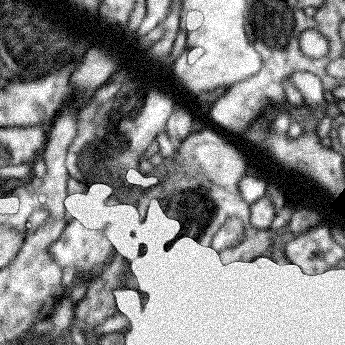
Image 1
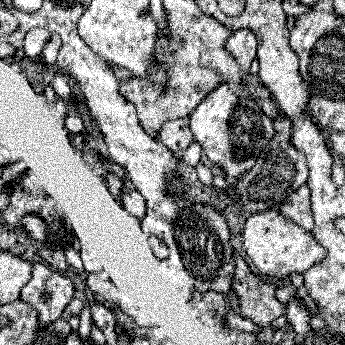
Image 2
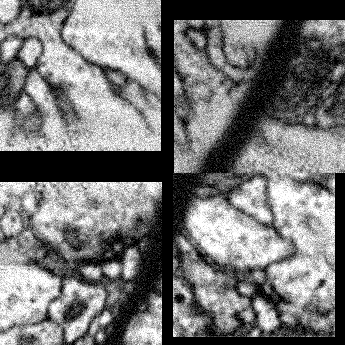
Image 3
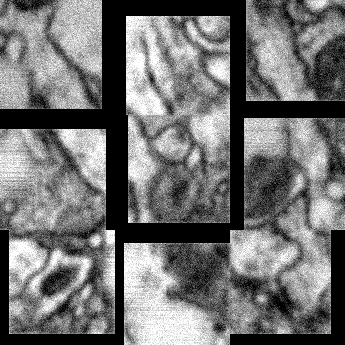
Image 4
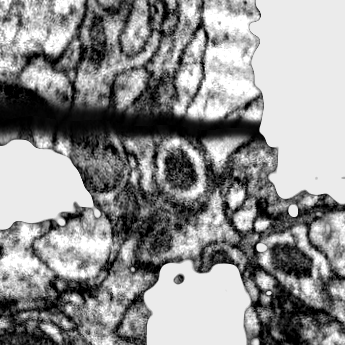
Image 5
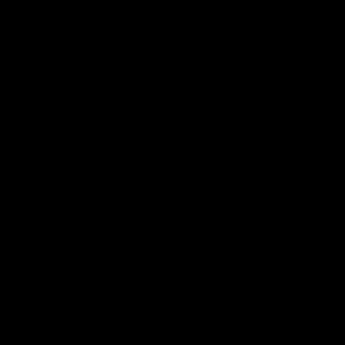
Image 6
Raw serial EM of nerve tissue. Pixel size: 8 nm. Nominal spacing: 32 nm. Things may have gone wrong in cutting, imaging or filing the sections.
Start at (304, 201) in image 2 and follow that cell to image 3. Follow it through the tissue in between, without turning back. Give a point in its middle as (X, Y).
(250, 200)

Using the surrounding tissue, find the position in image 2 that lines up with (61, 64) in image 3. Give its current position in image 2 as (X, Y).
(77, 60)

